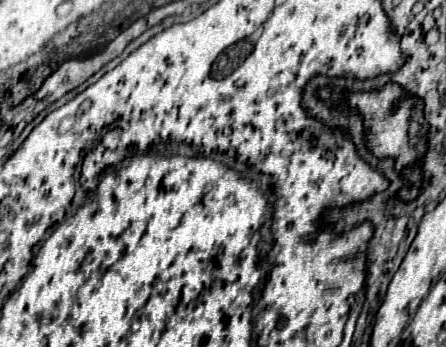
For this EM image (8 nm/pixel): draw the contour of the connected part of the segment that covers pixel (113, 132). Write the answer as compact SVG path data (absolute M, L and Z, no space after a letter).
M120 128L110 129L100 138L99 142L105 146L105 150L111 150L111 148L117 146L117 142L119 142L122 134L123 130Z

